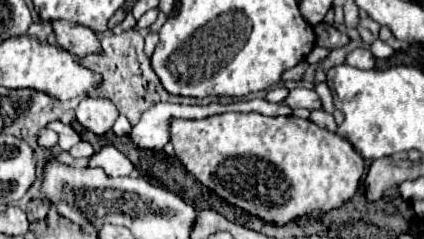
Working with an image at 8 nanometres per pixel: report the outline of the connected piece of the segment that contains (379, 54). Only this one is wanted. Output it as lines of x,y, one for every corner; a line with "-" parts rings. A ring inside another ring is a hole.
376,40
374,44
372,44
372,54
376,56
376,58
390,58
392,54
394,54
394,48
390,48
386,42
382,42
382,40

